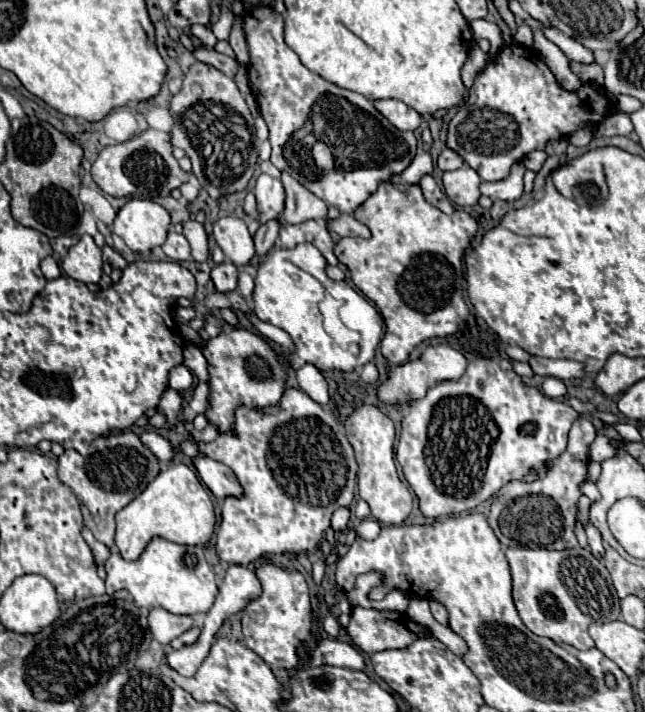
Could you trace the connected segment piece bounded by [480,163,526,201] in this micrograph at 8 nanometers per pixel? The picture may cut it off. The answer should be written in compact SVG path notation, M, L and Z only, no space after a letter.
M522 163L512 165L510 175L506 179L494 181L494 183L482 181L480 193L486 195L486 197L490 197L492 201L496 201L496 199L514 201L514 199L518 199L522 195L522 177L524 177L524 171L526 171L526 167Z

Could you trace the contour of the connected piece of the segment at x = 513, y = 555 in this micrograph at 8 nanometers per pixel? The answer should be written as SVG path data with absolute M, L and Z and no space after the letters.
M516 547L506 549L506 559L512 569L512 597L518 615L532 633L584 651L594 647L588 635L592 623L608 623L620 617L620 599L610 575L588 549L550 551Z

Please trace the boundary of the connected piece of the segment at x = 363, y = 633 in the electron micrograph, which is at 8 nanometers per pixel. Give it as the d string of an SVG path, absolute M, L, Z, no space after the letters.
M352 607L348 635L354 645L372 655L388 649L404 649L414 639L428 637L428 627L414 623L396 611L376 611L364 607Z

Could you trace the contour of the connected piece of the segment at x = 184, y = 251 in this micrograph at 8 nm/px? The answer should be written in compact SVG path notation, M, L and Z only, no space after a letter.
M170 231L166 243L162 245L162 251L172 259L172 261L188 261L190 259L190 245L184 235Z

